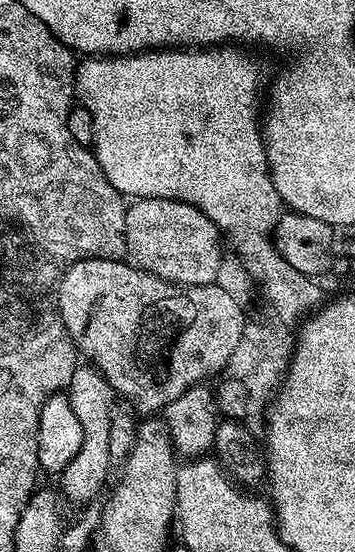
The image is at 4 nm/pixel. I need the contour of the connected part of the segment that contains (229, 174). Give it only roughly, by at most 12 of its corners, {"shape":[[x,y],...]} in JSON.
{"shape":[[241,47],[89,55],[75,97],[129,199],[191,203],[279,314],[263,85]]}

